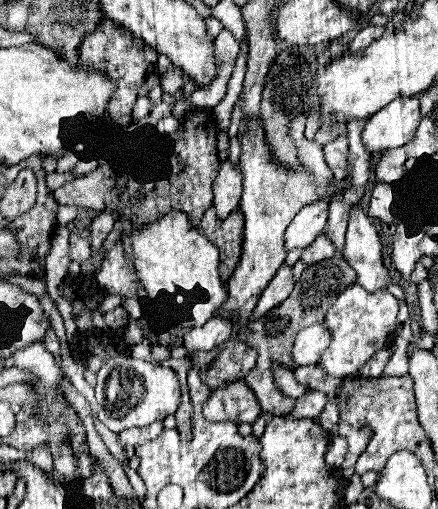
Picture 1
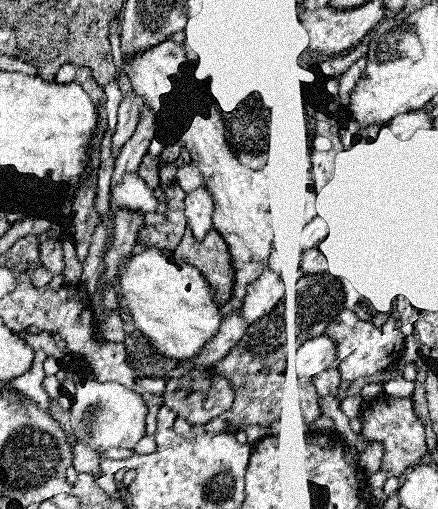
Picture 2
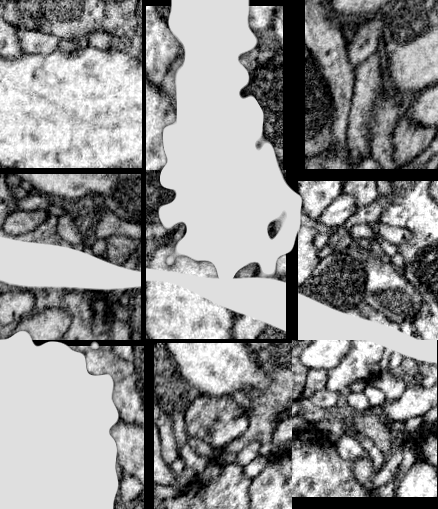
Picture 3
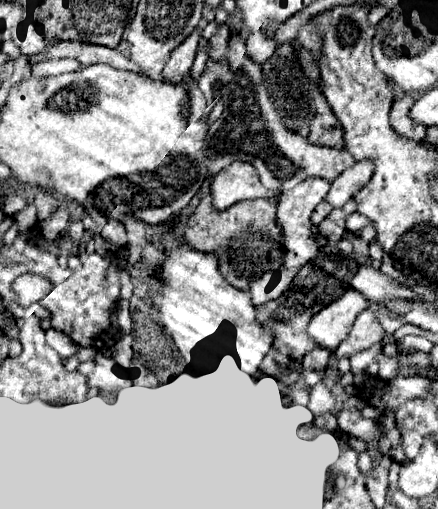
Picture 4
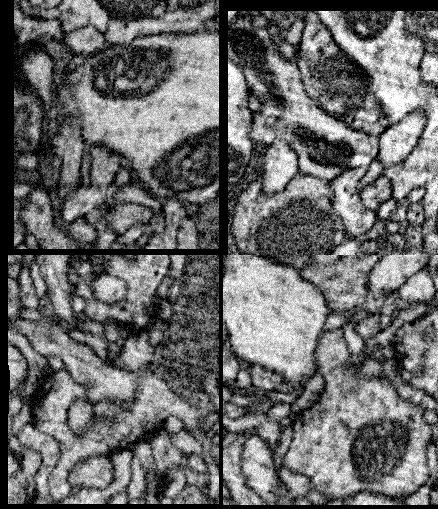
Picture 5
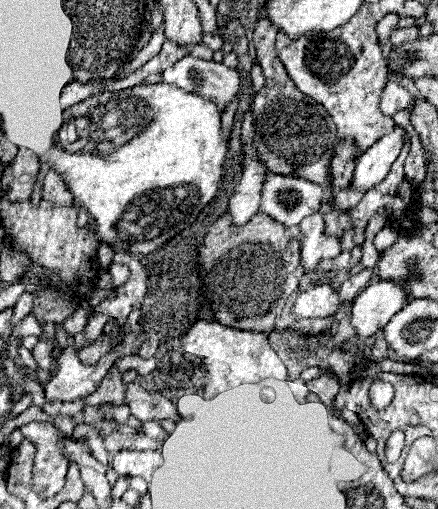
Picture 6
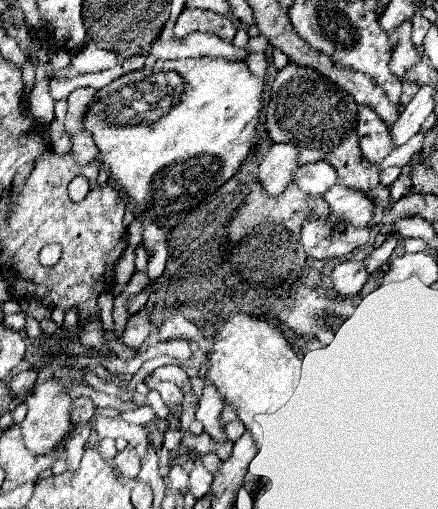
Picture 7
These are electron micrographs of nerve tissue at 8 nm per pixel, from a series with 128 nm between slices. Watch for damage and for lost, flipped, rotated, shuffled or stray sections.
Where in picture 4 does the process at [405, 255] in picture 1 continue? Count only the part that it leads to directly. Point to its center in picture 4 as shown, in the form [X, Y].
[399, 118]

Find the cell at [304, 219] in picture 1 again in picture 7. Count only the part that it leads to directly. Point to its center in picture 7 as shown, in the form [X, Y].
[408, 124]

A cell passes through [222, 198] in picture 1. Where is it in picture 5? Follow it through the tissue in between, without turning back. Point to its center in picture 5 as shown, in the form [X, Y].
[280, 167]

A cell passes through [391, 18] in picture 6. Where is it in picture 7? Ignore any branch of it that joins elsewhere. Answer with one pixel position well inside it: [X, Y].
[399, 11]

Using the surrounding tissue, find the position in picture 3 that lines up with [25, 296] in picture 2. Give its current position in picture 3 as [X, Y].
[32, 323]

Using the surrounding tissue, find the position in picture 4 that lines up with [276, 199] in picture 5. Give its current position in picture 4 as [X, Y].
[239, 209]

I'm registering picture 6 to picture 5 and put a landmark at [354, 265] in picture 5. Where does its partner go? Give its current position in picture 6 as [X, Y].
[307, 328]

